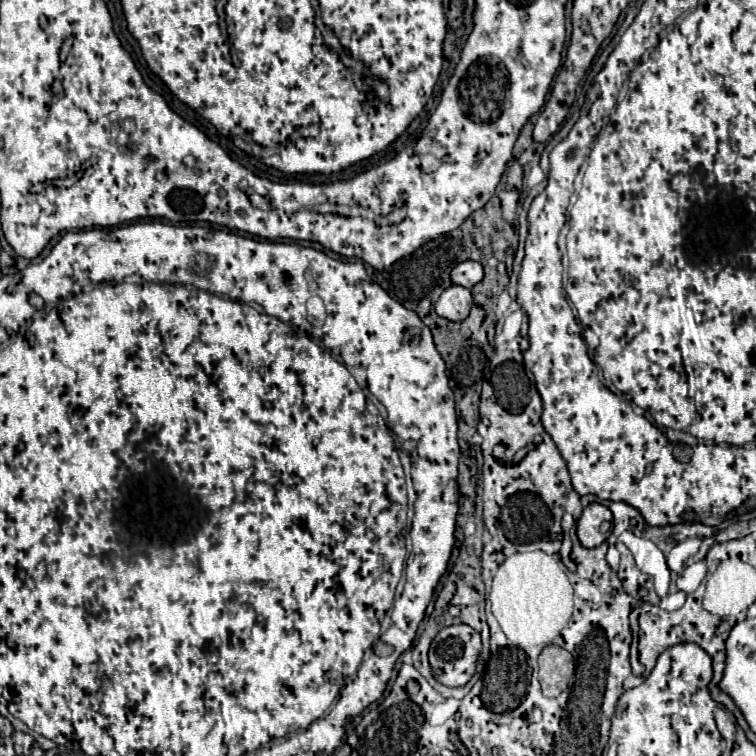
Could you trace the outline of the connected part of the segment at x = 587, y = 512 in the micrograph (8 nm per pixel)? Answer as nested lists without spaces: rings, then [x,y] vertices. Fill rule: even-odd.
[[[592,502],[584,508],[578,520],[578,538],[584,548],[596,548],[612,534],[612,512],[600,504]]]

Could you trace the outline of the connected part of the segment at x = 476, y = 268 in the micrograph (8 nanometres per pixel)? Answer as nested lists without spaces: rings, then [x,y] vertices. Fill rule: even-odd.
[[[460,262],[454,266],[452,270],[452,282],[458,284],[458,286],[464,286],[464,288],[472,288],[474,284],[478,284],[484,276],[484,270],[482,270],[482,264],[480,262]]]

